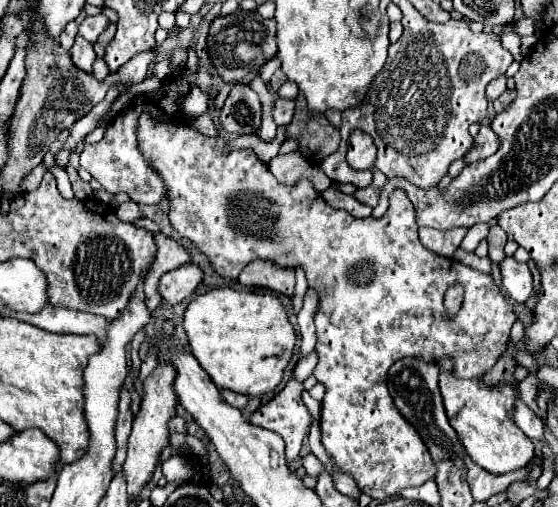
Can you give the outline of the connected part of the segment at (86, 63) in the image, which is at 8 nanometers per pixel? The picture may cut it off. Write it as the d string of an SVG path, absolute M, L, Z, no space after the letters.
M77 36L77 38L75 38L75 44L73 44L73 48L71 48L71 60L73 60L73 64L75 64L79 70L91 74L91 68L93 68L95 58L97 58L97 56L95 56L95 52L93 52L93 44L87 42L85 38Z

